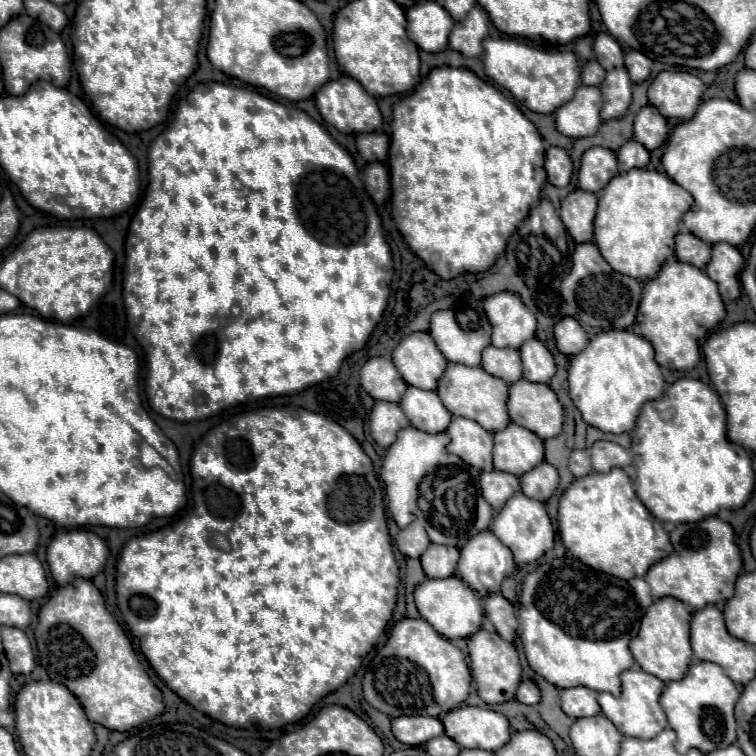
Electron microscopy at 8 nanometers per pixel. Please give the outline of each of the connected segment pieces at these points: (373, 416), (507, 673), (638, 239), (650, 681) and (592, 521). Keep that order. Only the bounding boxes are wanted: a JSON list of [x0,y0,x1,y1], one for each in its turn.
[[370,401,410,447],[468,629,522,705],[594,169,692,281],[598,669,668,739],[558,467,673,581]]

